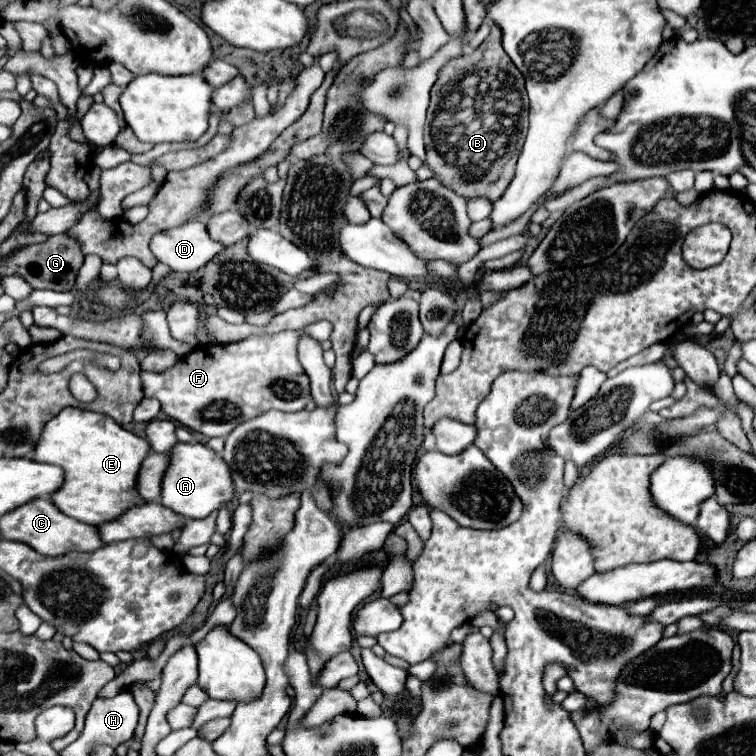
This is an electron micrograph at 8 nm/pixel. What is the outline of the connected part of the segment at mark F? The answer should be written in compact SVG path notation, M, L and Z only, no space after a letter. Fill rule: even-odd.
M285 331L277 334L264 334L264 336L250 336L246 340L224 344L224 346L200 344L164 372L142 370L140 378L142 378L144 396L160 400L162 412L168 418L178 420L182 426L188 426L200 434L206 434L208 438L228 436L236 428L236 424L256 418L262 412L268 412L268 406L286 404L286 406L298 406L298 410L304 410L306 404L310 402L310 382L296 356L299 336L299 331Z

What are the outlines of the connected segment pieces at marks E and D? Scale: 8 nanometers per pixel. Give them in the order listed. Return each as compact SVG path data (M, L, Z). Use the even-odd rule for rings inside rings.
M64 408L44 426L40 442L36 444L34 460L62 466L66 472L66 482L52 496L52 502L68 516L100 526L146 502L138 494L136 484L142 460L148 452L150 444L144 438L124 430L110 420L110 416L80 408Z
M188 222L156 234L150 242L150 250L176 272L194 272L218 256L224 244L208 236L204 222Z

